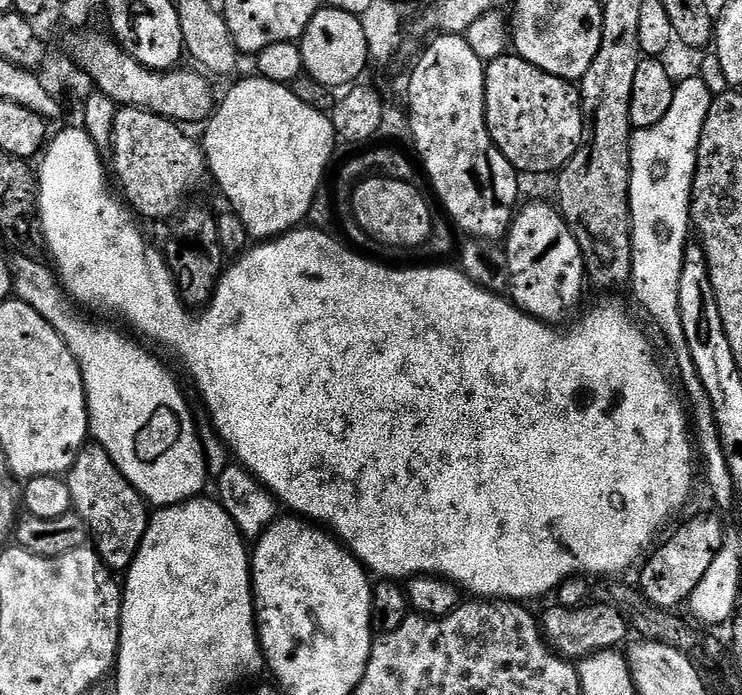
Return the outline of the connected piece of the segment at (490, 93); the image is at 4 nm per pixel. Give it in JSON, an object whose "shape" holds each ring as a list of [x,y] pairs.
{"shape":[[[515,54],[487,61],[483,123],[499,151],[517,173],[555,173],[580,144],[585,122],[581,102],[569,81],[544,73]]]}

